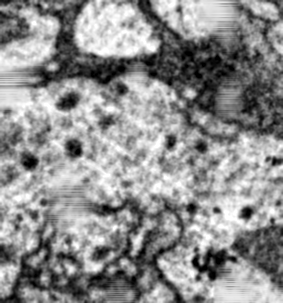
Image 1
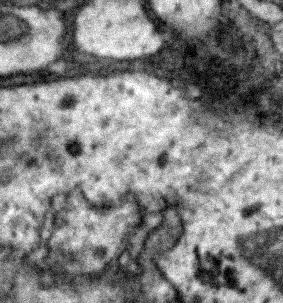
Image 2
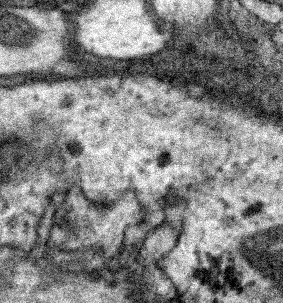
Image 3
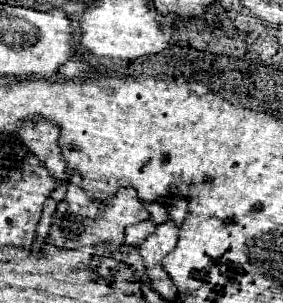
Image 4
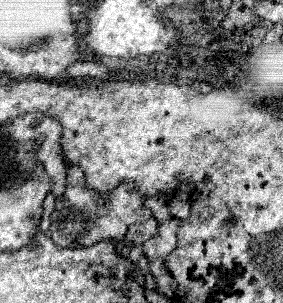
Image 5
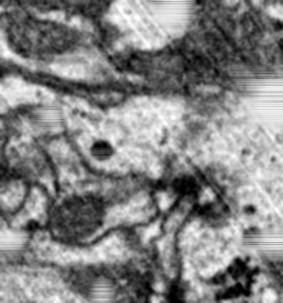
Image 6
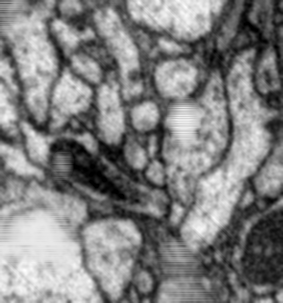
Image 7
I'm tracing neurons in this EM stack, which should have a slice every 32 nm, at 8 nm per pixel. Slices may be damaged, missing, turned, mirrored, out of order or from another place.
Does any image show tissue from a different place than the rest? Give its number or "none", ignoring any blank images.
7

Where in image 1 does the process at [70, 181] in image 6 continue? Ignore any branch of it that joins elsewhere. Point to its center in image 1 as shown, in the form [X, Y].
[84, 243]

